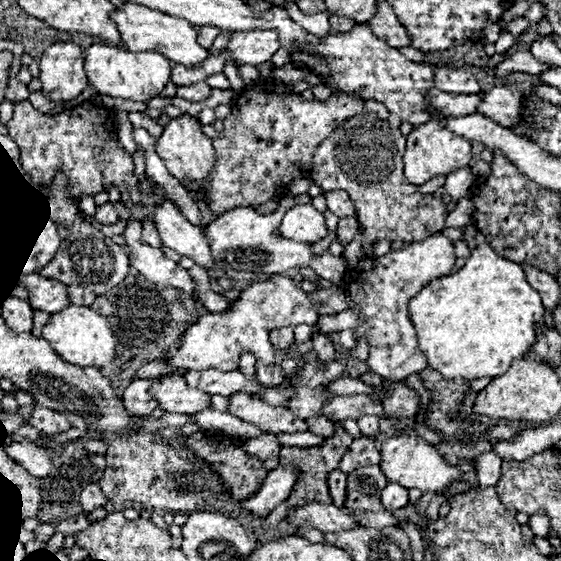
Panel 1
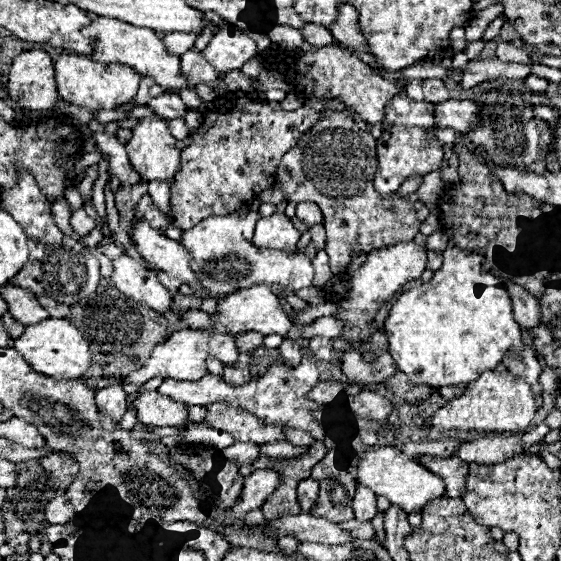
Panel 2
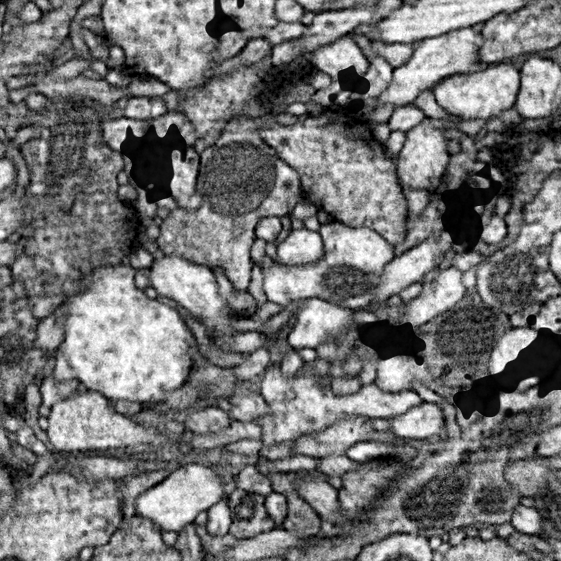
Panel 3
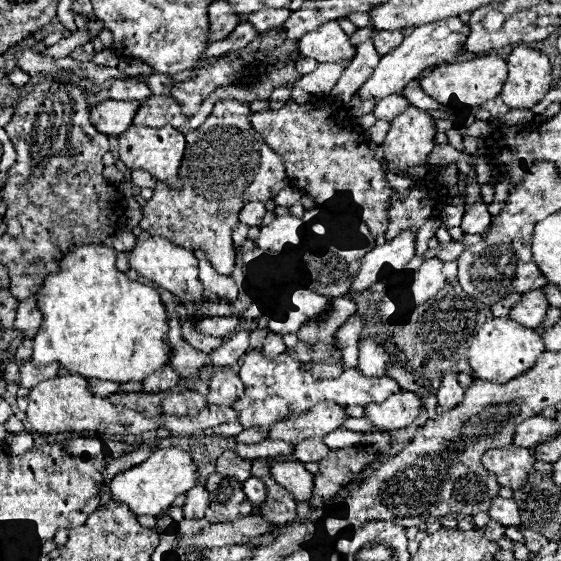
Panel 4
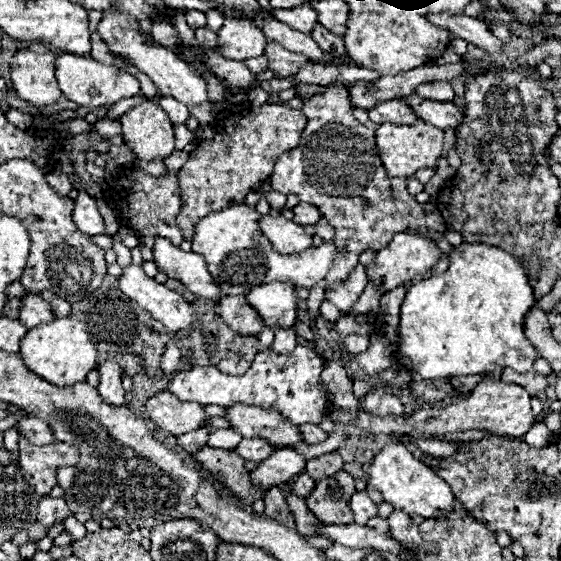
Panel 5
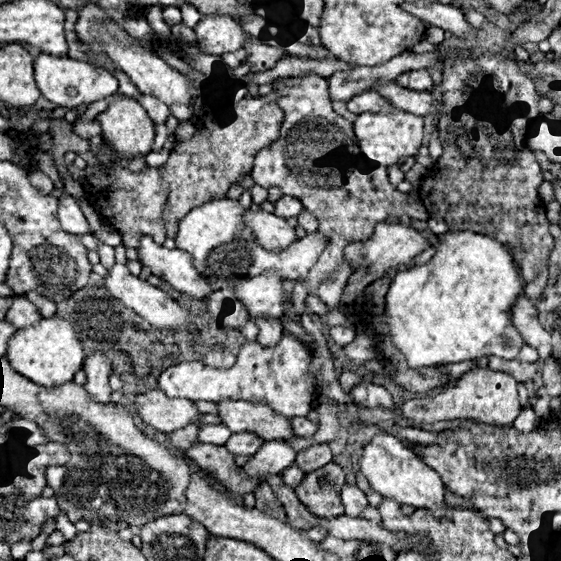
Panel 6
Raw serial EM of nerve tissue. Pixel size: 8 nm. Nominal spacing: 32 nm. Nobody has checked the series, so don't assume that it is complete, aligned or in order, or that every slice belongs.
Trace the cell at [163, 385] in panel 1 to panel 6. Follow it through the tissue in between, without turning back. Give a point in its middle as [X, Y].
[168, 416]

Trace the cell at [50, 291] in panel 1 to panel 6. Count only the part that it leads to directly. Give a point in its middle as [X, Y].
[23, 314]

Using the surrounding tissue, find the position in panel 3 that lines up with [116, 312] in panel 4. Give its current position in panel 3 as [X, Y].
[135, 330]

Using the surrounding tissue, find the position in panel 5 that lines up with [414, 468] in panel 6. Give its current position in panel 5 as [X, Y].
[424, 478]

